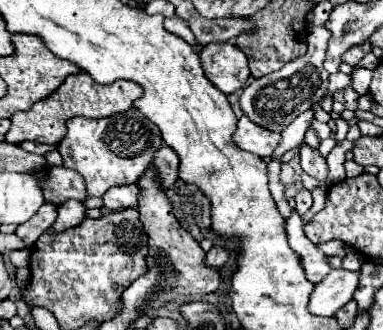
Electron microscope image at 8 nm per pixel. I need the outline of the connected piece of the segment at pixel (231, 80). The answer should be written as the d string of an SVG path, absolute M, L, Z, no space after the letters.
M213 42L203 48L201 64L205 76L225 94L233 94L245 86L247 76L247 56L231 42Z

